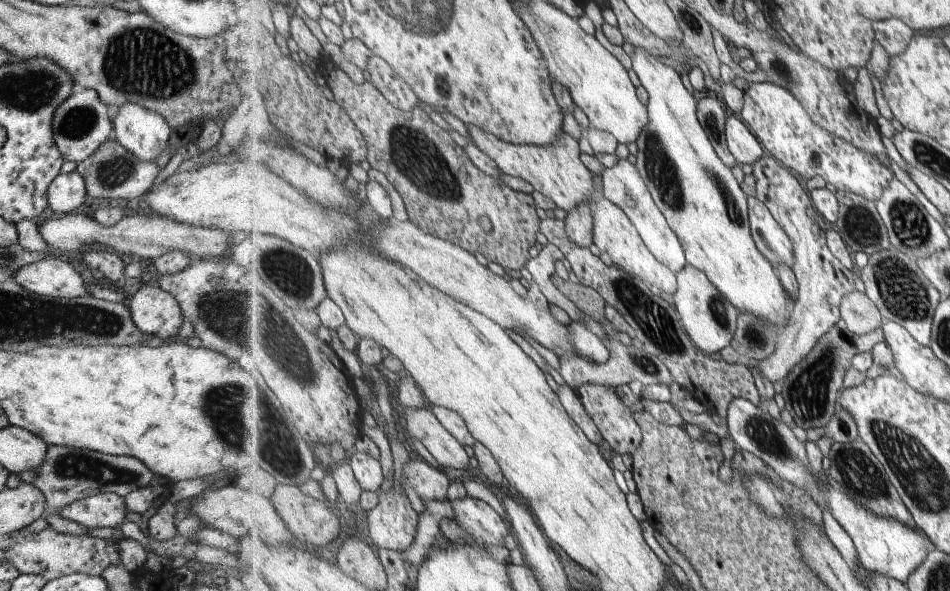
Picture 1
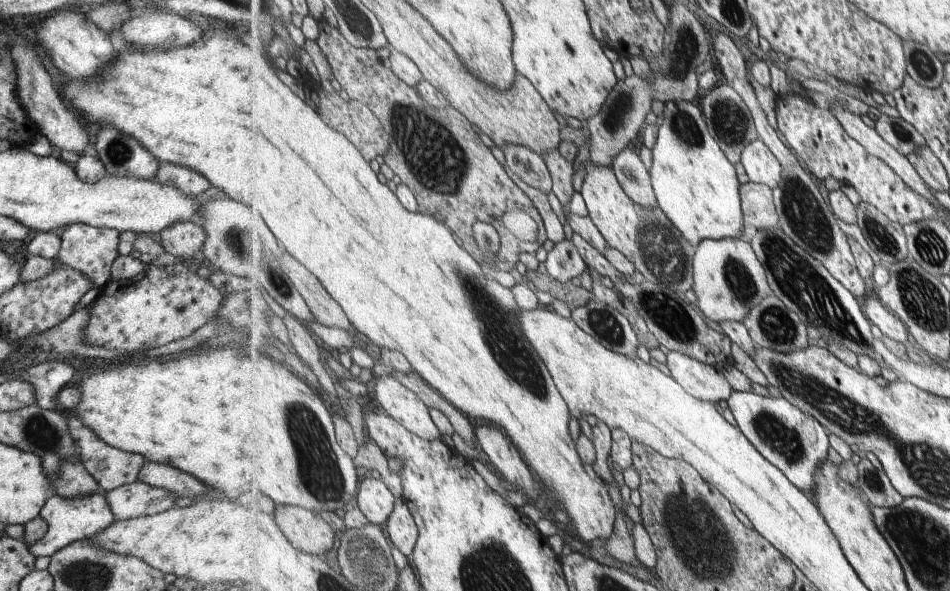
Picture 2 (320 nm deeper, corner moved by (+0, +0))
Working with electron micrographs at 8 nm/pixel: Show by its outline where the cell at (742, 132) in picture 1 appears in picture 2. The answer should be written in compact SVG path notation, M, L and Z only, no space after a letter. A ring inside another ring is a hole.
M761 140L750 143L742 152L742 166L749 180L765 183L772 189L781 186L784 166L774 152Z

